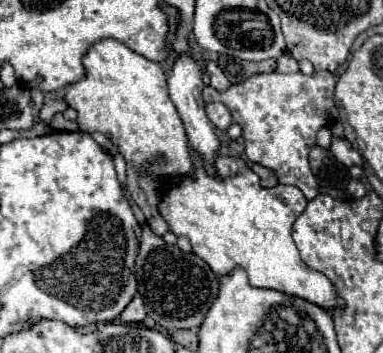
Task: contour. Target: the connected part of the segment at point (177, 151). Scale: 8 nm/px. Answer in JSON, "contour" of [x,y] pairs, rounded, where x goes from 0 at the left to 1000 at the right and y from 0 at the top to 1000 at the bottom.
{"contour":[[[303,110],[251,116],[219,156],[214,184],[225,212],[198,235],[230,235],[230,246],[204,246],[193,235],[172,241],[170,280],[204,314],[198,348],[209,371],[261,371],[303,411],[334,467],[329,535],[371,592],[392,649],[423,671],[439,654],[439,637],[423,626],[407,586],[407,535],[428,530],[428,513],[418,507],[501,490],[491,388],[475,337],[439,275],[433,212],[402,173],[350,150]]]}

